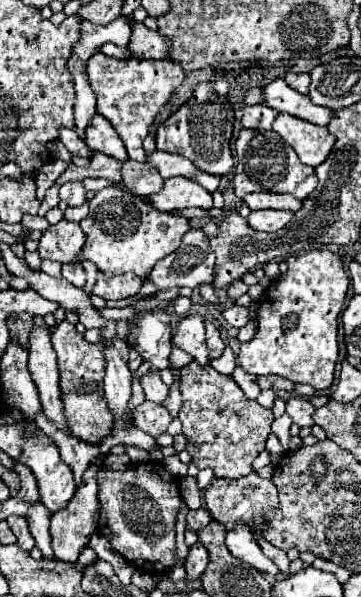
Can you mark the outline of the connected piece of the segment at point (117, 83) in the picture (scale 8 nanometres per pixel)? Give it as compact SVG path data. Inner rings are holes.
M97 51L87 61L87 75L91 87L97 93L97 113L115 127L127 147L129 159L143 163L147 159L143 139L147 137L149 125L153 123L155 115L169 101L175 87L179 87L185 79L183 69L179 65L173 65L173 61L143 61L135 57L115 59Z

